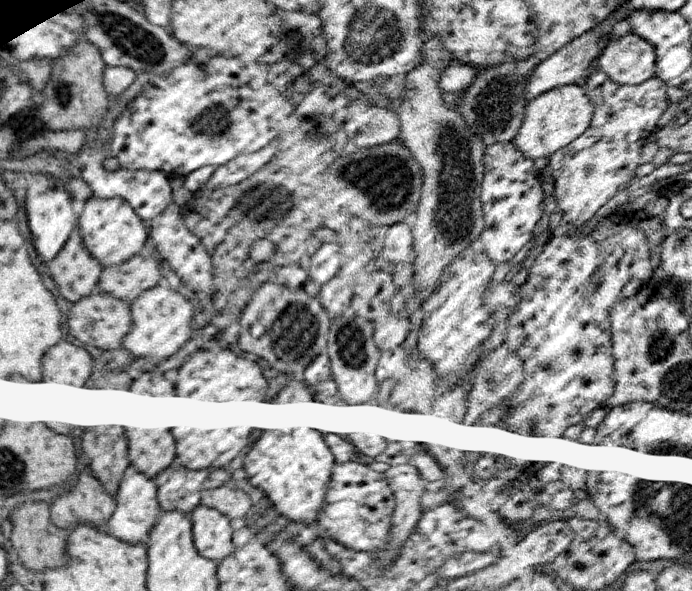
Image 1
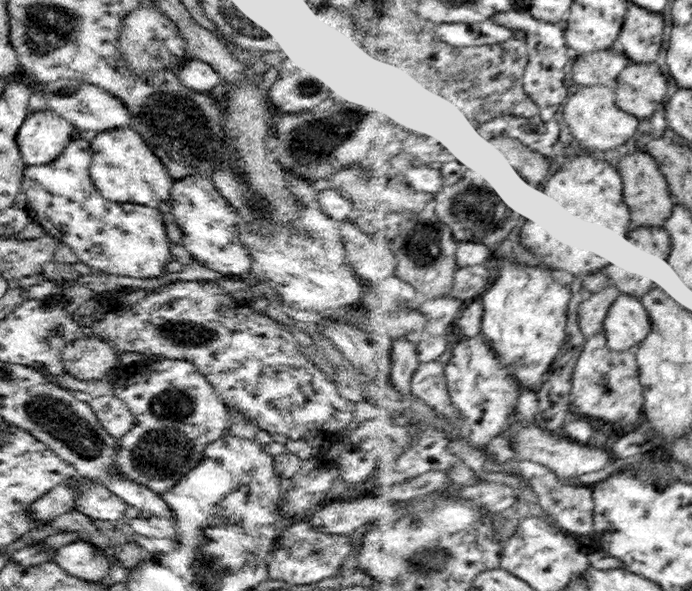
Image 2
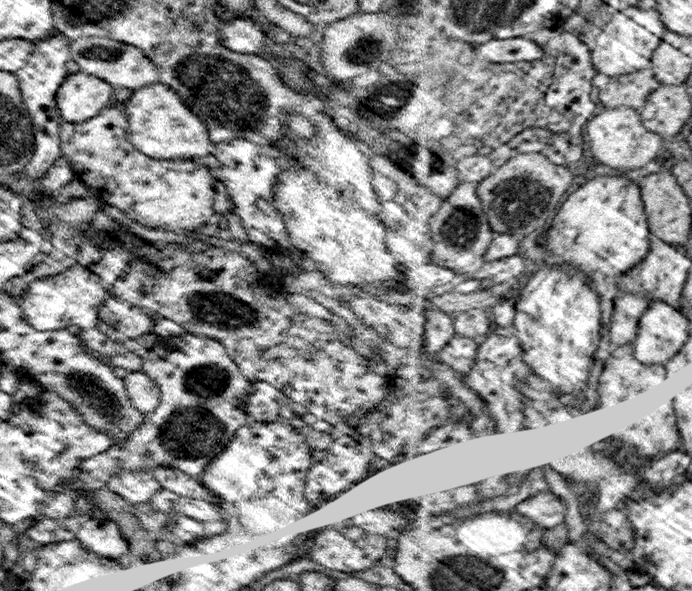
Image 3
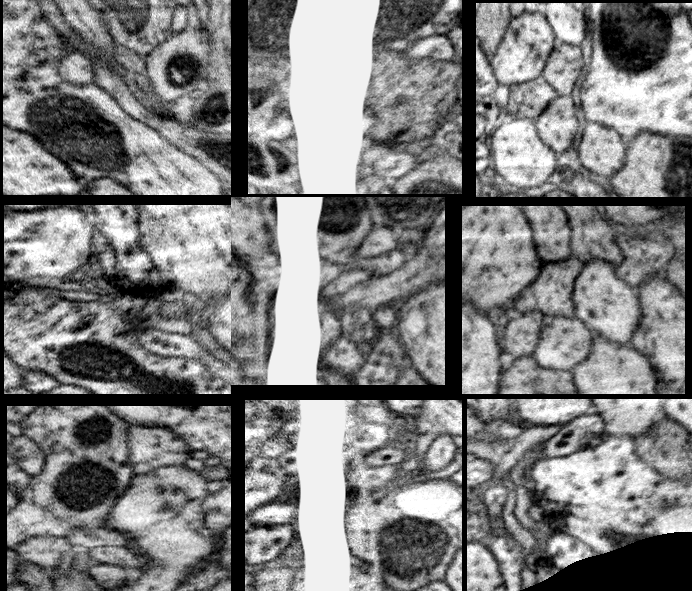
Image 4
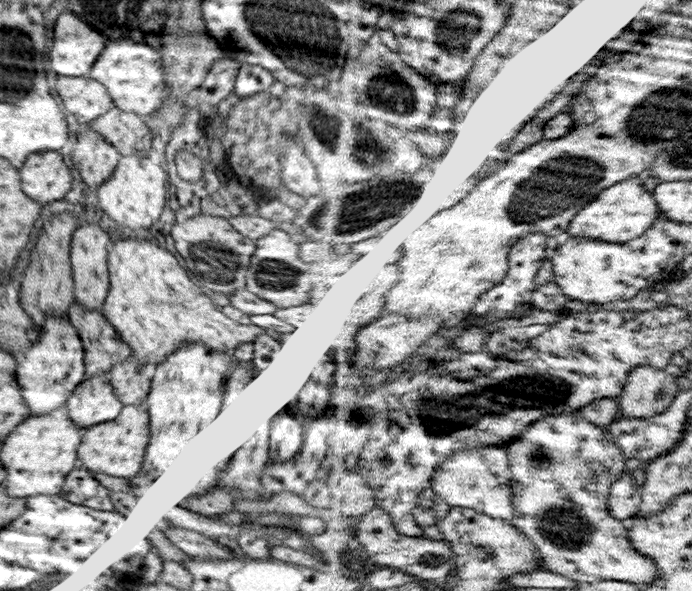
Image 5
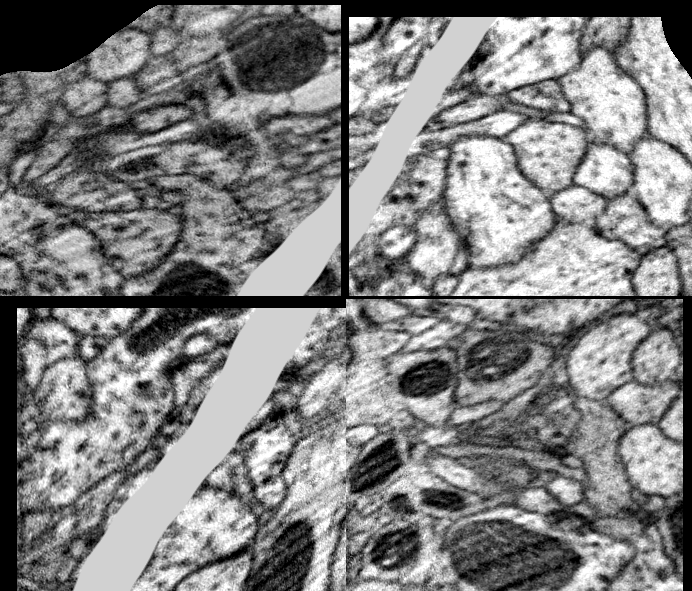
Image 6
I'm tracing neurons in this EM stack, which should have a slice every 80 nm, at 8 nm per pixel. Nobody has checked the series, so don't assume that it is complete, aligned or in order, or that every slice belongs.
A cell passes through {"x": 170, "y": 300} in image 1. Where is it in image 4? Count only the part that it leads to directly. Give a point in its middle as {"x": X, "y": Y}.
{"x": 517, "y": 149}

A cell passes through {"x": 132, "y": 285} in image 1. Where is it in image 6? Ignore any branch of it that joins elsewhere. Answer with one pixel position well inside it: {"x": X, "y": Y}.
{"x": 644, "y": 404}

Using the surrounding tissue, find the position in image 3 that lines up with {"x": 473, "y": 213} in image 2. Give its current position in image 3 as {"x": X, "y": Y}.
{"x": 510, "y": 202}

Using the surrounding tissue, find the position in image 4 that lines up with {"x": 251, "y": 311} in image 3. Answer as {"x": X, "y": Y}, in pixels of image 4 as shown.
{"x": 122, "y": 358}

